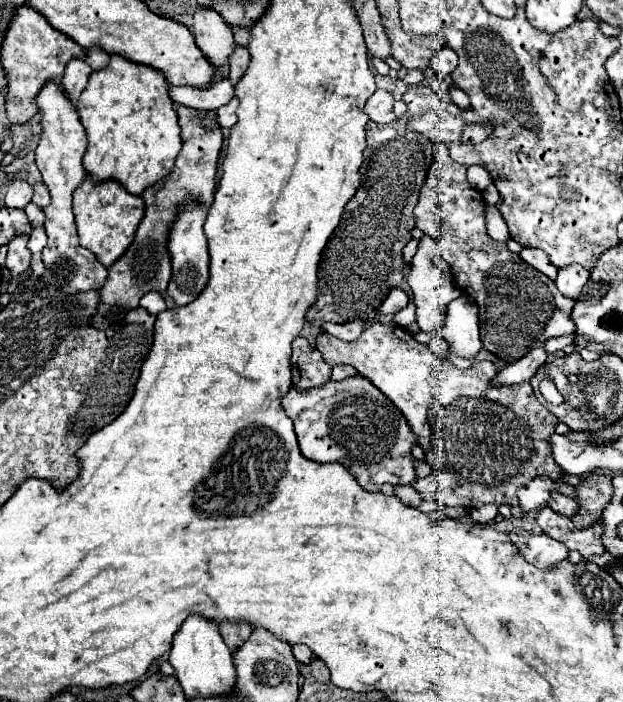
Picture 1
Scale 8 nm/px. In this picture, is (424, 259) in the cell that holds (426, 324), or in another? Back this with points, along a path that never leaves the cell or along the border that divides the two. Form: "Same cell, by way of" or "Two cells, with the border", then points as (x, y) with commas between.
Same cell, by way of (429, 292)

